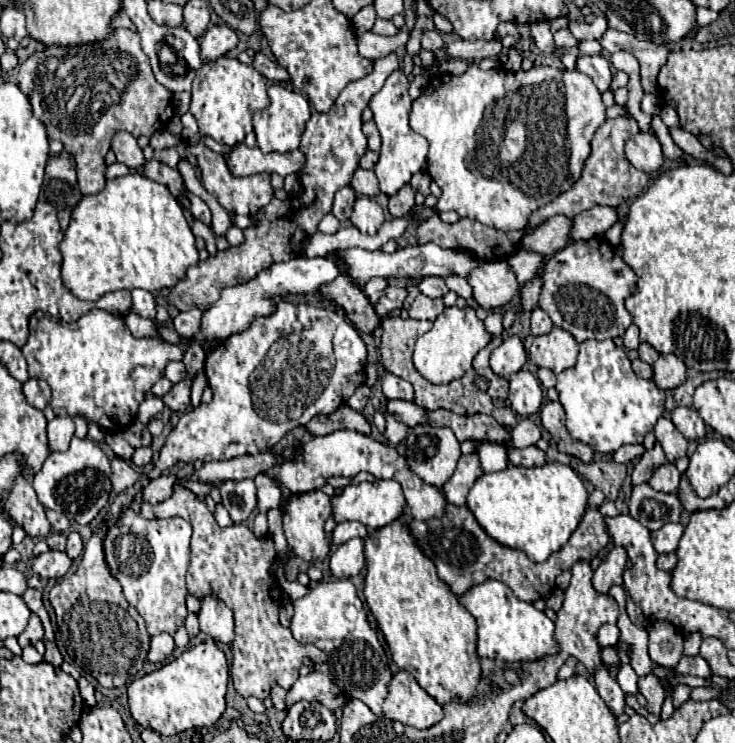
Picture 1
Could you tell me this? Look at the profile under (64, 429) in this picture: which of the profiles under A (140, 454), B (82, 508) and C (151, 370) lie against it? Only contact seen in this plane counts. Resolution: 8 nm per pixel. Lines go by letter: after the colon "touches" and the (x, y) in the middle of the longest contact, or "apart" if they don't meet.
A: apart
B: touches (66, 448)
C: touches (63, 416)

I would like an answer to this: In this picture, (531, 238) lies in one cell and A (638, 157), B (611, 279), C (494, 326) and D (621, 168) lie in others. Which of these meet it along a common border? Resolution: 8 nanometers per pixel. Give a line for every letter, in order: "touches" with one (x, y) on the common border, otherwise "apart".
A: apart
B: touches (556, 251)
C: apart
D: touches (550, 218)

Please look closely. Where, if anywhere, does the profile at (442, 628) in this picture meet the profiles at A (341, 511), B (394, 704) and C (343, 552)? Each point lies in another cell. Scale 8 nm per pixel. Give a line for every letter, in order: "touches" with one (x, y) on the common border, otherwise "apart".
A: touches (386, 525)
B: touches (423, 689)
C: touches (364, 552)

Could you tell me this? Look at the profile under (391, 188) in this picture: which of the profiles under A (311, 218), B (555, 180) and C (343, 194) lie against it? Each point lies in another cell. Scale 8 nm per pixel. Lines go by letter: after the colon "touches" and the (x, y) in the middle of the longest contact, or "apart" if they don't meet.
A: touches (382, 86)
B: touches (419, 134)
C: apart

